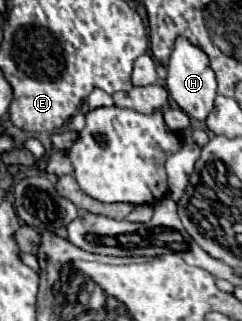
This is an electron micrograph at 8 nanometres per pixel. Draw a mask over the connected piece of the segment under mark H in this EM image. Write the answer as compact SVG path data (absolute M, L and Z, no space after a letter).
M179 37L175 41L175 49L169 57L167 63L169 75L165 79L167 83L167 91L173 97L173 101L191 117L191 119L199 119L203 121L211 109L213 109L213 99L217 95L217 81L215 81L215 73L209 67L209 57L203 49L199 49L197 45L193 45L189 39Z

